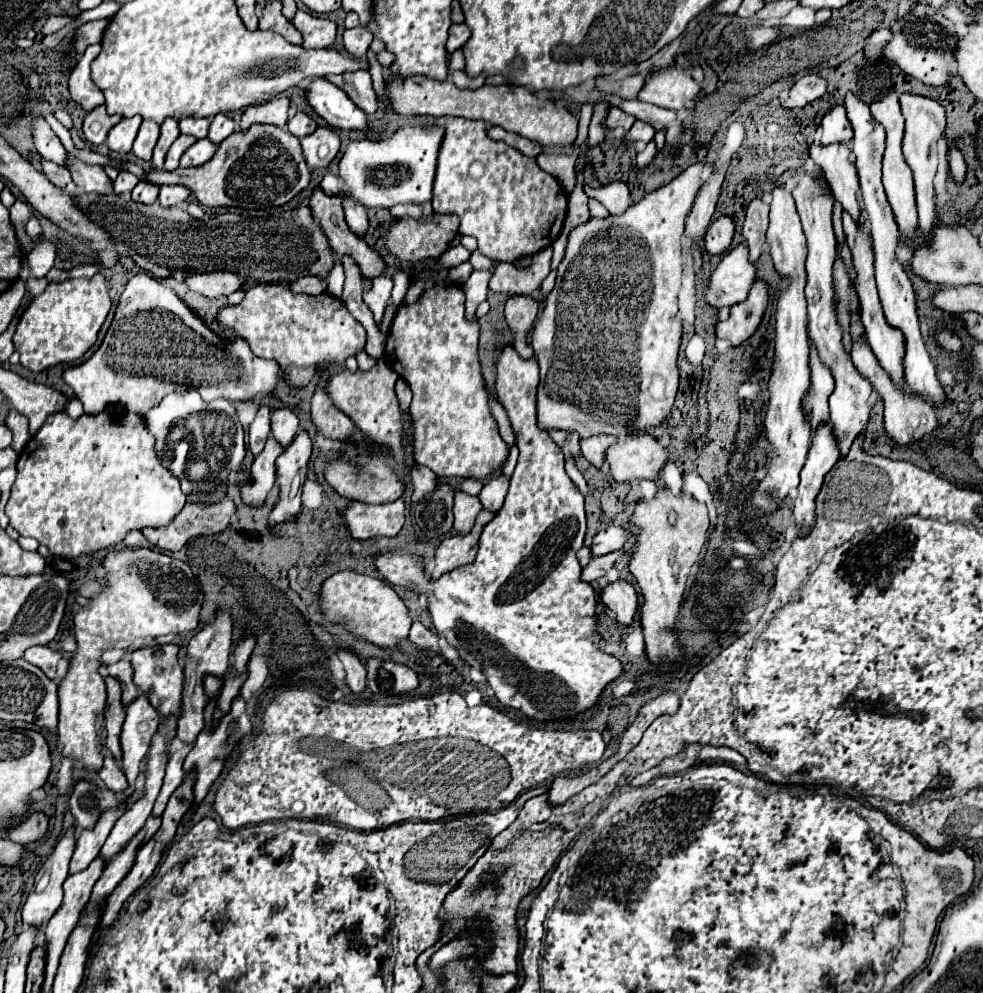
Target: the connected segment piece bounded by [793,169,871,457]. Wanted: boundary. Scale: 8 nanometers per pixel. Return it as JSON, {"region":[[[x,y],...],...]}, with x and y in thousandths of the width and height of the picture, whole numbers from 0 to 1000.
{"region":[[[815,170],[811,176],[811,186],[807,190],[807,200],[811,206],[811,215],[817,225],[817,233],[821,237],[821,289],[819,299],[823,307],[823,341],[827,343],[833,362],[841,372],[845,372],[845,378],[849,382],[849,392],[843,400],[843,412],[845,412],[845,428],[849,434],[849,440],[856,450],[856,460],[862,458],[866,446],[872,438],[876,438],[884,424],[884,398],[886,398],[886,386],[874,378],[870,368],[866,366],[864,358],[858,353],[856,347],[856,329],[851,325],[851,319],[847,315],[847,261],[849,261],[849,235],[847,235],[847,194],[837,194],[833,190],[833,182],[829,178],[837,178],[835,170],[819,172]]]}

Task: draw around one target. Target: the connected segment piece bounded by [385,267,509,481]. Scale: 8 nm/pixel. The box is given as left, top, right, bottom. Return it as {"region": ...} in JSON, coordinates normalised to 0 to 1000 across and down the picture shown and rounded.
{"region":[[[430,269],[422,275],[422,281],[414,293],[414,299],[410,303],[410,307],[404,311],[404,317],[400,321],[398,333],[394,337],[394,347],[392,347],[392,364],[394,368],[398,368],[398,372],[402,372],[418,390],[420,394],[420,404],[418,404],[418,418],[420,418],[420,426],[422,426],[422,464],[426,468],[436,470],[445,480],[465,480],[465,482],[495,482],[499,476],[510,474],[510,470],[514,468],[516,460],[518,460],[518,450],[514,448],[514,444],[508,438],[508,430],[504,426],[504,422],[497,416],[497,408],[495,408],[495,396],[493,396],[493,384],[489,378],[489,370],[487,370],[487,362],[485,362],[485,341],[487,341],[487,329],[485,323],[477,325],[473,321],[473,295],[469,291],[469,287],[465,285],[455,285],[455,273],[447,271],[447,269]]]}

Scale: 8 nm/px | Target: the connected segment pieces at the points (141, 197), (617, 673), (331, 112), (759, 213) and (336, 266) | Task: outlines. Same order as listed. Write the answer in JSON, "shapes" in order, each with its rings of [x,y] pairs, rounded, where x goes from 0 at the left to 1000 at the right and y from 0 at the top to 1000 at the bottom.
{"shapes":[[[[141,182],[139,188],[135,190],[135,202],[141,202],[141,204],[148,204],[148,206],[154,206],[160,202],[160,196],[162,196],[162,186],[158,184],[152,184],[152,182]]],[[[514,347],[506,355],[504,376],[504,394],[522,428],[528,464],[520,480],[514,509],[491,533],[483,565],[453,577],[447,585],[436,585],[432,583],[426,559],[416,555],[388,555],[384,559],[384,573],[398,589],[416,591],[434,599],[445,637],[449,637],[455,648],[471,660],[477,672],[493,678],[495,688],[510,710],[526,714],[534,722],[548,728],[577,726],[579,722],[587,722],[609,712],[617,690],[634,680],[634,670],[628,662],[615,658],[609,652],[609,646],[605,646],[609,639],[609,597],[601,591],[601,587],[591,583],[593,573],[587,563],[587,555],[593,551],[597,533],[593,498],[575,476],[571,452],[563,446],[556,434],[546,430],[544,396],[548,388],[548,366],[544,360],[532,362],[520,347]]],[[[322,80],[312,90],[314,106],[337,126],[345,130],[375,130],[375,118],[365,110],[353,94],[331,80]]],[[[772,198],[762,204],[756,227],[756,239],[758,245],[762,247],[764,263],[766,261],[770,263],[774,257],[774,249],[778,245],[778,233],[780,233],[780,217],[782,217],[782,206],[776,204]]],[[[341,257],[337,275],[333,277],[333,295],[337,295],[339,299],[347,299],[349,283],[351,283],[351,277],[349,277],[349,265],[347,265],[347,261]]]]}

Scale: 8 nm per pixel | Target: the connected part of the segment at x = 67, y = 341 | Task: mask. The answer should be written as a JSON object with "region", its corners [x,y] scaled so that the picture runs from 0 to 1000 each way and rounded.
{"region":[[[103,273],[93,281],[50,285],[42,297],[32,301],[13,337],[15,351],[21,358],[21,368],[32,374],[44,374],[52,368],[82,360],[99,343],[99,335],[111,315],[111,309],[111,287]]]}

